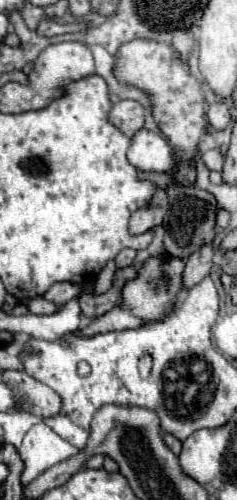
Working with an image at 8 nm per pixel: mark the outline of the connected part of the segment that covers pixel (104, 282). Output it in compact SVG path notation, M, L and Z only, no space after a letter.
M108 261L106 267L100 271L100 275L94 281L94 295L100 295L100 293L104 293L104 291L108 291L112 287L114 273L116 273L116 267L114 267L112 261Z

